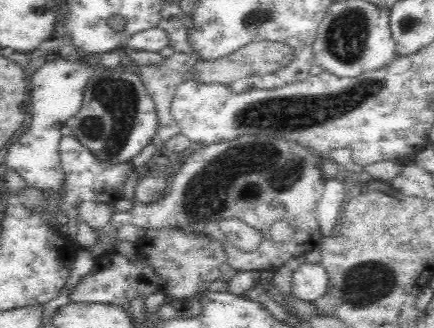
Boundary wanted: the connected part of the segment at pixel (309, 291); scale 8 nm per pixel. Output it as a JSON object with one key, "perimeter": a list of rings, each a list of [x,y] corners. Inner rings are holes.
{"perimeter":[[[306,260],[292,271],[291,294],[294,299],[314,302],[326,294],[327,280],[326,271],[318,263]]]}

